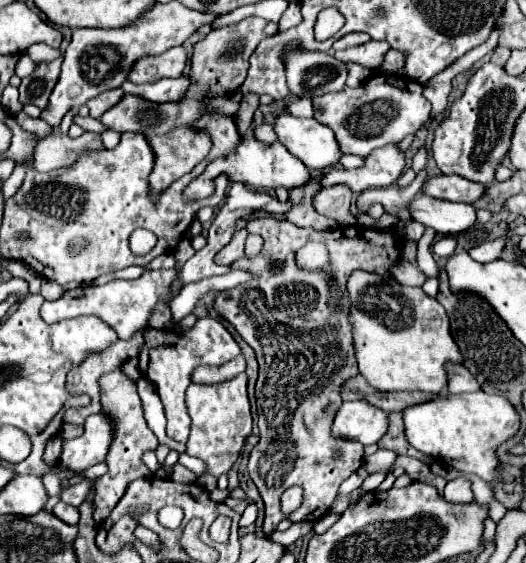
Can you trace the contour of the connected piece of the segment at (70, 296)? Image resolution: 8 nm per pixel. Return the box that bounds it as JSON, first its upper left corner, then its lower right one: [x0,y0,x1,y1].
[40,269,174,339]

